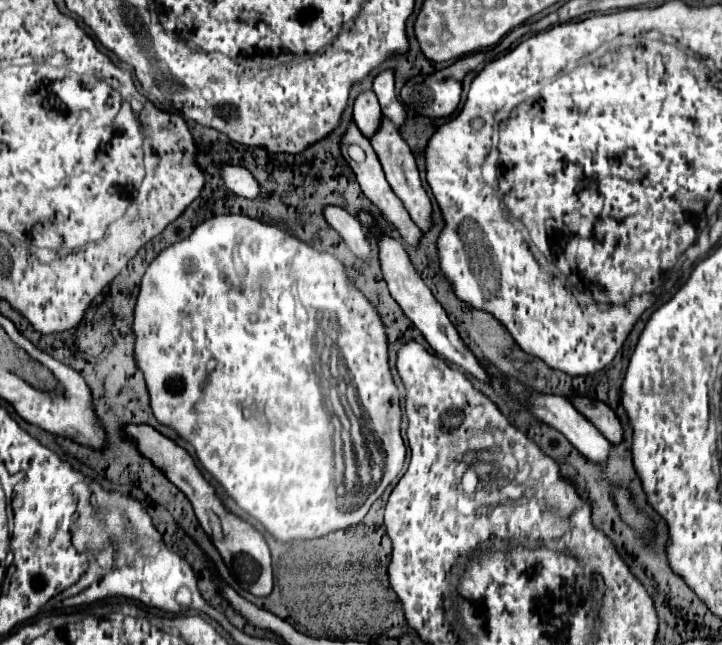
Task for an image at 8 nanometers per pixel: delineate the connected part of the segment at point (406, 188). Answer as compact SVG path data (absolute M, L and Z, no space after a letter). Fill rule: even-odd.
M382 116L382 120L380 120L380 132L376 132L376 136L372 136L370 144L372 144L372 148L374 148L376 156L378 156L384 172L386 172L386 180L388 180L390 188L404 202L404 206L406 206L410 218L416 222L416 226L420 226L426 232L430 228L430 216L432 216L430 198L428 198L426 190L422 188L420 174L418 174L418 168L416 168L416 160L414 160L408 144L400 136L398 128L386 116Z

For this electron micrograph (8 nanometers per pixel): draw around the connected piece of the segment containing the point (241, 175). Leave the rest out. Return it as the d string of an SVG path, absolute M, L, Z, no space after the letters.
M222 166L222 180L226 184L228 190L232 190L234 194L238 196L244 196L244 198L258 198L260 194L260 186L258 182L254 180L254 176L246 170L246 168L240 168L240 166Z

